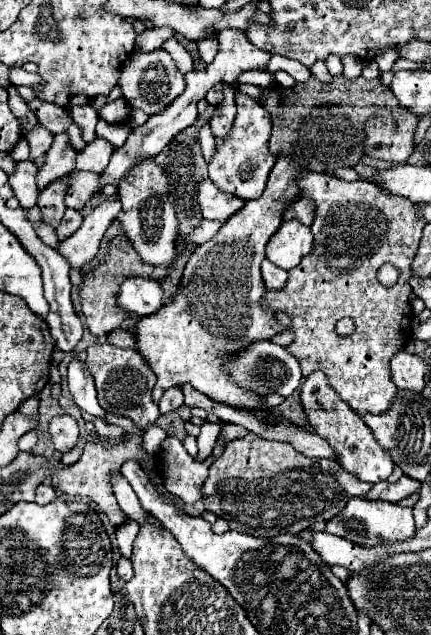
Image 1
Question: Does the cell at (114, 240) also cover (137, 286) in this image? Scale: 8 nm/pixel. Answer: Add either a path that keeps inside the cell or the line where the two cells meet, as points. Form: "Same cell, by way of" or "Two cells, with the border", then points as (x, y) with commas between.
Two cells, with the border (127, 314), (116, 304), (115, 299), (116, 290), (119, 290), (121, 283), (130, 276), (143, 276), (160, 281)

